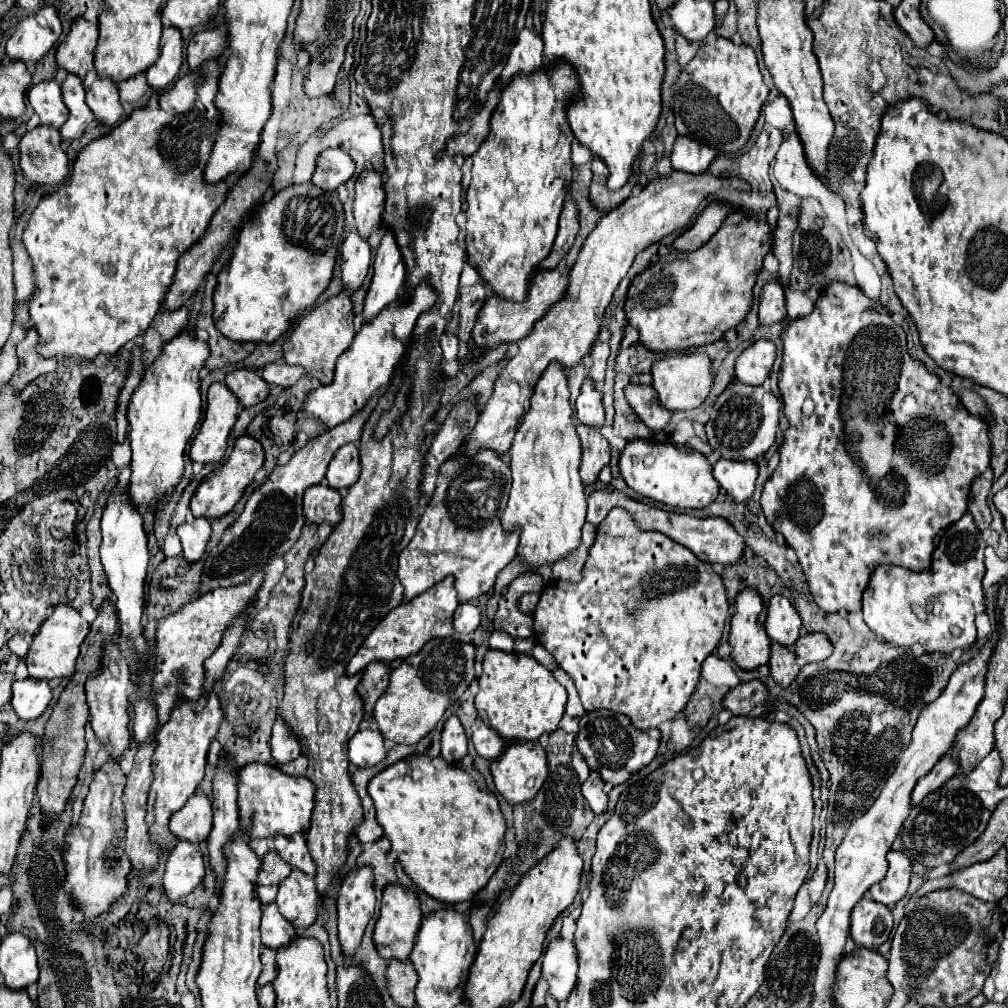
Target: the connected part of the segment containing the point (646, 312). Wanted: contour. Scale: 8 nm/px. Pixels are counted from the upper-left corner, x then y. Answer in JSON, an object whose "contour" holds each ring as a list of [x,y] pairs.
{"contour":[[[708,205],[700,213],[696,223],[674,241],[678,253],[674,253],[670,259],[650,265],[648,269],[644,269],[634,277],[626,295],[624,311],[628,317],[628,325],[638,331],[640,345],[644,345],[646,349],[656,353],[666,353],[666,351],[682,351],[682,349],[702,347],[720,341],[722,333],[736,327],[750,311],[752,287],[756,283],[758,271],[762,269],[762,259],[772,245],[770,225],[764,219],[750,217],[750,215],[744,217],[738,225],[730,225],[730,223],[722,225],[728,211],[730,207],[726,205]]]}

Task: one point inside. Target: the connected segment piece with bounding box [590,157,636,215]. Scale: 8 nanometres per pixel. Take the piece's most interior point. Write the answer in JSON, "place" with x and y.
{"place":[604,200]}

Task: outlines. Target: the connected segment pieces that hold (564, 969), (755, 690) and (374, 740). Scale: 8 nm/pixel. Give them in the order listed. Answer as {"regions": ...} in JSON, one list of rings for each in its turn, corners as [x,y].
{"regions":[[[[556,937],[542,959],[542,975],[550,985],[550,993],[558,1003],[564,1003],[570,991],[576,985],[578,971],[578,953],[574,949],[574,941],[566,941],[564,937]]],[[[754,679],[748,683],[740,683],[730,689],[722,701],[722,707],[742,717],[762,717],[766,713],[764,701],[772,701],[768,697],[768,689],[762,681]]],[[[360,729],[348,743],[350,761],[356,767],[370,767],[386,757],[384,737],[376,729]]]]}

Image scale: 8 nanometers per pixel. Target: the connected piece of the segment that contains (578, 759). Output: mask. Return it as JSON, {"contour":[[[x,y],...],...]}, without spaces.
{"contour":[[[576,749],[572,751],[572,765],[574,765],[576,773],[580,773],[580,779],[582,779],[582,781],[586,781],[588,773],[590,773],[590,767],[586,765],[586,759],[584,759]]]}

